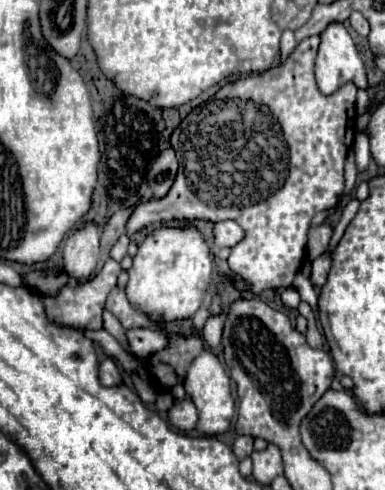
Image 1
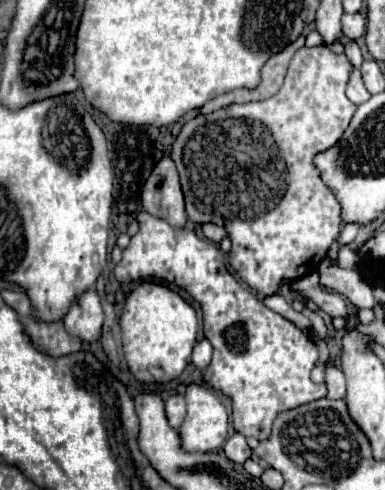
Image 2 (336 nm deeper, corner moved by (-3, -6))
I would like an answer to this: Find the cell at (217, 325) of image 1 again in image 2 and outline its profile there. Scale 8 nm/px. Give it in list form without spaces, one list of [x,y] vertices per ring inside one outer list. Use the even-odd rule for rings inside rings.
[[[201,340],[195,344],[193,348],[193,354],[191,354],[191,362],[195,368],[199,370],[205,370],[207,364],[211,362],[211,354],[213,354],[213,346],[209,344],[209,340]]]

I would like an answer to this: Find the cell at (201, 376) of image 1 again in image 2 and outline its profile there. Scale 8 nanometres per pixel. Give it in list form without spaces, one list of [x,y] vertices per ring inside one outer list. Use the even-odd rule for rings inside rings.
[[[191,384],[187,386],[187,416],[179,428],[179,438],[181,438],[181,448],[183,452],[211,452],[217,450],[225,440],[227,440],[227,410],[219,398],[219,394],[207,386]]]

